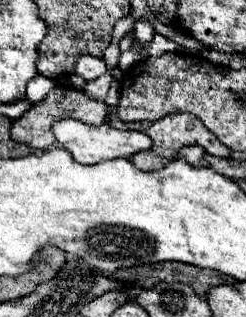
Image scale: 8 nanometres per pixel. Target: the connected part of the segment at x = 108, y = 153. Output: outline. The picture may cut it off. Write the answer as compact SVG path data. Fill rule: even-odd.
M63 119L63 121L57 121L53 125L53 133L59 141L61 147L65 147L73 159L77 163L83 163L83 165L93 165L93 163L99 163L103 159L119 159L119 157L131 157L135 153L141 153L141 151L149 151L153 141L151 137L147 137L145 133L141 131L119 131L119 129L113 129L109 125L99 125L99 127L93 127L93 125L83 125L81 121L75 121L75 119Z

